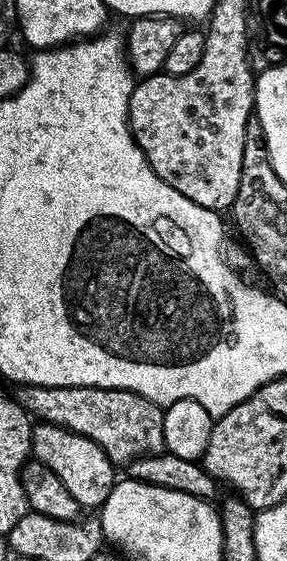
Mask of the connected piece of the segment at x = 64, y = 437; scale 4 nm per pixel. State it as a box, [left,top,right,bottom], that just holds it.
[32,422,115,509]

